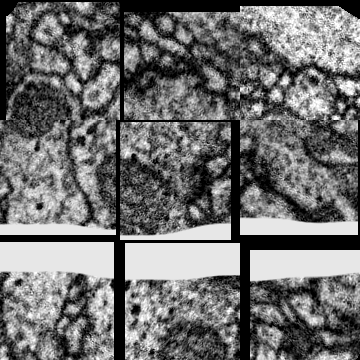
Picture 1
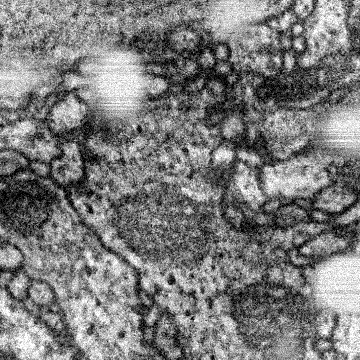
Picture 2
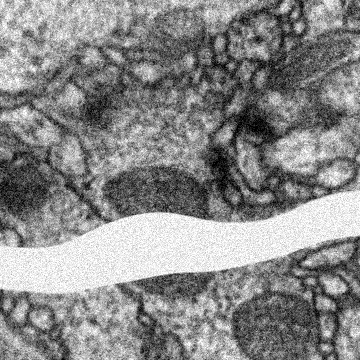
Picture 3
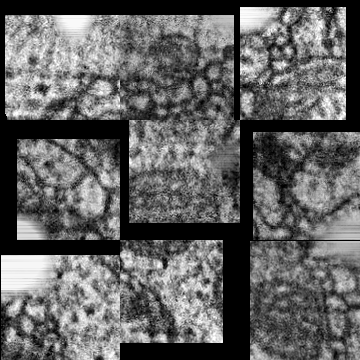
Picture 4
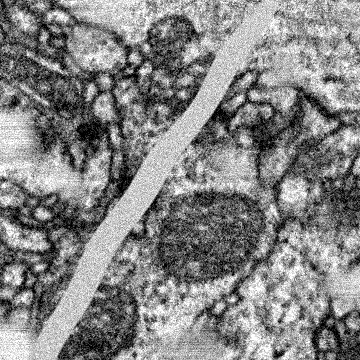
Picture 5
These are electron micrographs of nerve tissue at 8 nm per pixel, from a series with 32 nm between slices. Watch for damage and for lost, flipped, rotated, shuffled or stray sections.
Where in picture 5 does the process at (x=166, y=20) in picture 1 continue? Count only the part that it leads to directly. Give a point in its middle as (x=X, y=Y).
(x=266, y=81)

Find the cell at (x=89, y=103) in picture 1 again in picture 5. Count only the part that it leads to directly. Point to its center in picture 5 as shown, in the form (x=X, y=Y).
(x=297, y=200)

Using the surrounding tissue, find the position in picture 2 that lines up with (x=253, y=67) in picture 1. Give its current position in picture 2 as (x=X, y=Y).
(x=190, y=56)

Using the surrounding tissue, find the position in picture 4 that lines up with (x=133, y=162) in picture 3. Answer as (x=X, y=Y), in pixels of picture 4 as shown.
(x=143, y=165)

